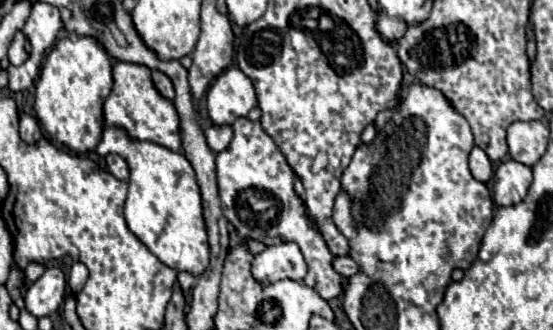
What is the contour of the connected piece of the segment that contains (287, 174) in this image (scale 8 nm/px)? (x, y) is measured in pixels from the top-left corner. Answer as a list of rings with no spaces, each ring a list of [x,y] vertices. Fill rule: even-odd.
[[[238,119],[232,125],[233,139],[230,149],[224,149],[222,153],[216,155],[216,177],[218,177],[218,191],[220,191],[220,201],[222,201],[222,213],[226,219],[234,225],[236,233],[242,239],[258,239],[264,241],[266,245],[278,245],[284,241],[296,241],[302,249],[302,255],[308,263],[308,275],[304,283],[312,287],[316,293],[320,293],[322,299],[334,299],[342,293],[342,277],[332,269],[332,253],[326,247],[326,241],[322,235],[314,229],[312,221],[306,215],[306,209],[302,205],[302,199],[296,197],[294,193],[294,171],[286,163],[284,155],[280,149],[274,145],[274,141],[266,135],[266,131],[260,127],[260,121],[250,121],[250,119]]]

